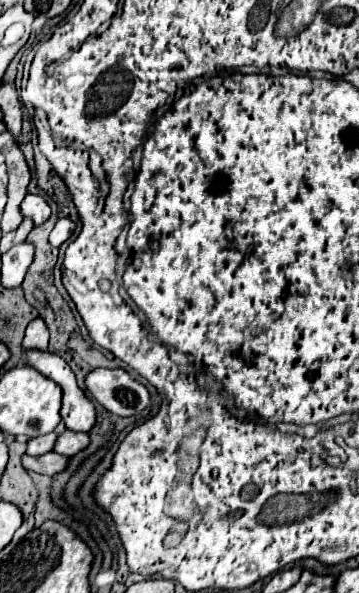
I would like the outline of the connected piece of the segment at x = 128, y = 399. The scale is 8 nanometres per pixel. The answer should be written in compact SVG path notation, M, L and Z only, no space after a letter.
M122 368L90 370L86 388L96 402L118 416L138 416L150 402L148 390Z

